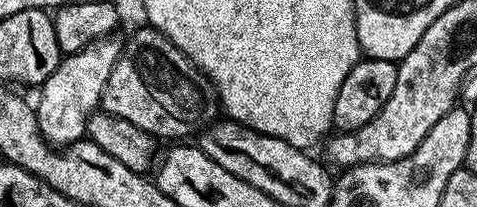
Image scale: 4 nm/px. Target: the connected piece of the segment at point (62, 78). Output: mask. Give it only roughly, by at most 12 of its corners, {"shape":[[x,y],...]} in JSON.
{"shape":[[117,36],[66,54],[40,87],[39,132],[86,137],[123,49]]}

